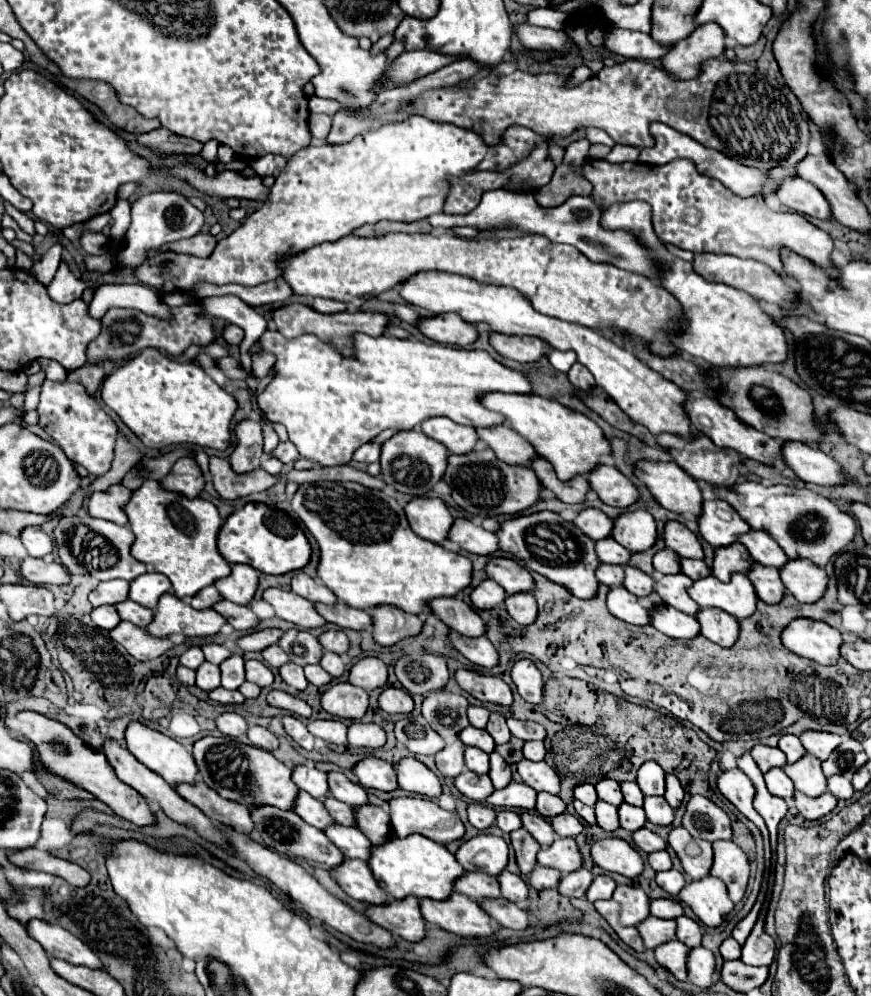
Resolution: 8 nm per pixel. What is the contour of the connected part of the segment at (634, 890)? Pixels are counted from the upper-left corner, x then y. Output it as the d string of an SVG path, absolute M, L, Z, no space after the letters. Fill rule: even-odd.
M619 884L615 888L613 900L621 904L621 924L623 926L635 926L643 918L649 916L649 896L637 886Z

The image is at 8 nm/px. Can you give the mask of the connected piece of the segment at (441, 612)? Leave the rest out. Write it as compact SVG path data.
M433 598L431 600L431 614L439 616L441 622L447 622L451 630L457 630L463 636L483 636L485 634L485 622L479 618L479 614L467 606L459 598Z

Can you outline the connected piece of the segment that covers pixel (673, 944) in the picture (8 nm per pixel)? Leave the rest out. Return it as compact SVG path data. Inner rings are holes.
M671 940L665 942L663 946L657 946L655 952L655 960L667 968L677 980L685 980L687 978L687 968L685 968L685 958L687 958L687 946L679 940Z

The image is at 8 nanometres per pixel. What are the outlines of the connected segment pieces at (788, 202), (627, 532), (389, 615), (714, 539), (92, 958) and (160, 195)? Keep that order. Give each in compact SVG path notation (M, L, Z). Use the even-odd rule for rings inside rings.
M793 176L781 180L775 194L783 206L799 214L815 216L815 218L831 218L831 208L829 202L825 202L825 196L811 182L803 178Z
M635 510L635 512L623 512L613 520L613 534L611 534L621 546L625 546L629 552L647 550L655 544L657 526L649 512Z
M375 606L375 610L371 610L371 618L371 636L381 646L393 646L401 638L415 636L423 626L419 616L403 614L403 610L395 610L395 606Z
M705 500L697 524L699 534L717 548L737 542L737 536L749 530L749 524L725 500Z
M31 920L25 924L25 930L31 938L35 938L43 946L43 950L51 958L61 958L65 962L89 968L103 968L101 960L87 944L83 944L77 936L73 936L71 932L67 932L57 924L45 920Z
M153 192L137 198L131 206L131 228L125 238L125 248L119 252L119 260L125 266L139 266L147 260L147 254L151 250L159 250L163 244L191 238L195 236L203 226L203 212L197 210L185 196L175 192Z

